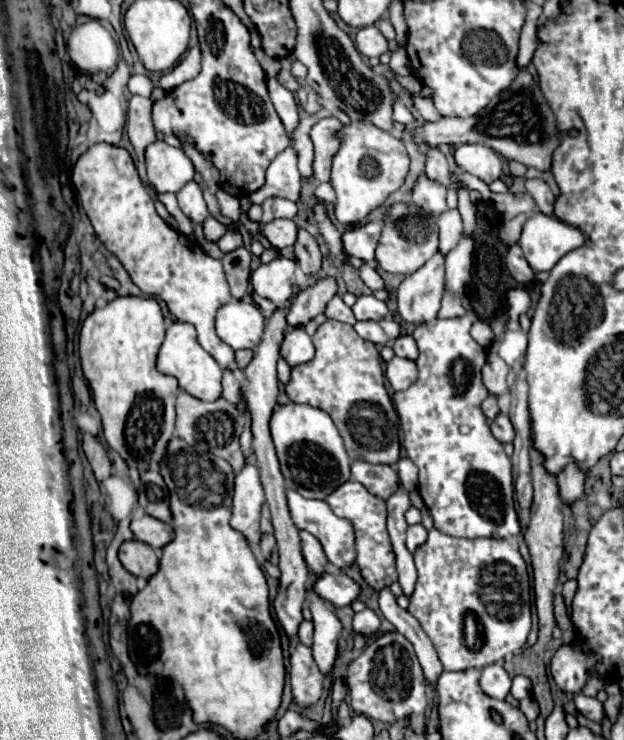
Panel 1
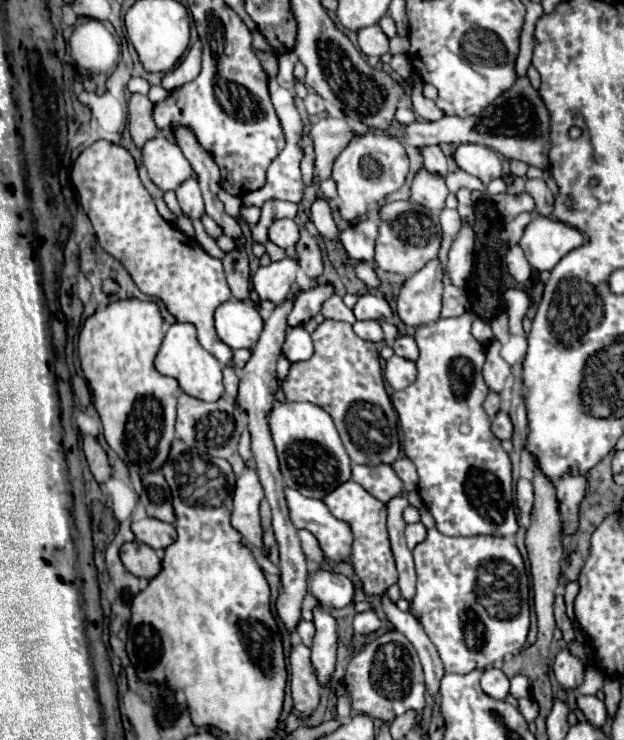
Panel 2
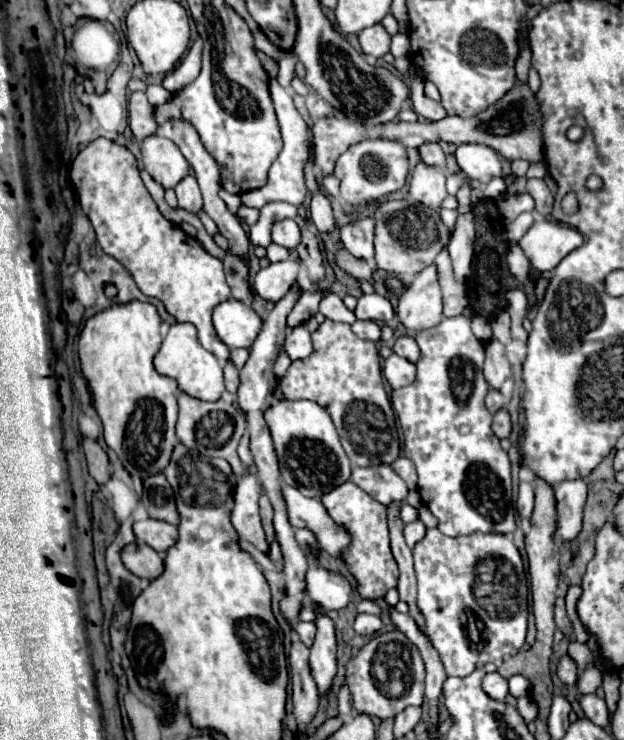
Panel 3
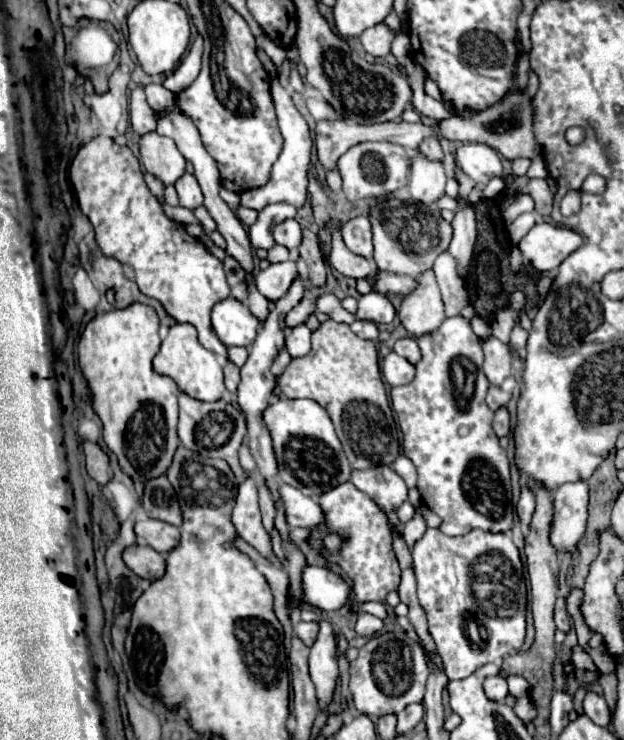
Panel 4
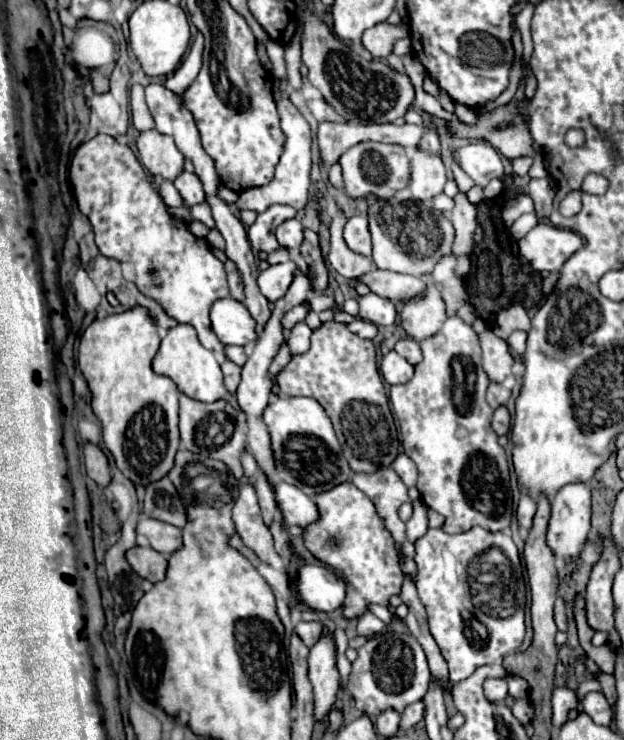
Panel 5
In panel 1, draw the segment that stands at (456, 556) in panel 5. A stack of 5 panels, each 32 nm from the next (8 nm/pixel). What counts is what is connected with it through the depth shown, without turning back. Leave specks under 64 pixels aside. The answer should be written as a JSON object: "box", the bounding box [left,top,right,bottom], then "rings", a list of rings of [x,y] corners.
{"box":[408,528,532,670],"rings":[[[432,528],[428,532],[426,544],[416,550],[414,562],[418,568],[418,582],[410,598],[408,612],[420,622],[420,626],[432,640],[438,658],[446,670],[482,668],[486,664],[504,660],[504,656],[510,652],[524,648],[532,620],[530,586],[528,586],[530,578],[526,572],[526,562],[518,554],[516,546],[512,546],[508,540],[494,540],[494,538],[474,538],[474,540],[454,538]]]}

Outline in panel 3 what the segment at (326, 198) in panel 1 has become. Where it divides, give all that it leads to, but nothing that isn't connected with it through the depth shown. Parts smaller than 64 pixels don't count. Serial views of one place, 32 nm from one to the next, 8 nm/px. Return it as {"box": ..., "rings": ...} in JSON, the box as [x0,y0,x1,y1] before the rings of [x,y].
{"box":[321,174,340,196],"rings":[[[333,174],[326,176],[322,182],[321,186],[327,195],[337,196],[340,182]]]}

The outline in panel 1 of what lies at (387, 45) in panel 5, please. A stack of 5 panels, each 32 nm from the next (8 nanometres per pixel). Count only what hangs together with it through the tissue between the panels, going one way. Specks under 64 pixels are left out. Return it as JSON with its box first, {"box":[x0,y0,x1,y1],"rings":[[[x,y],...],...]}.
{"box":[356,26,388,58],"rings":[[[366,26],[366,28],[360,28],[356,34],[356,48],[360,54],[372,58],[388,52],[388,42],[376,26]]]}

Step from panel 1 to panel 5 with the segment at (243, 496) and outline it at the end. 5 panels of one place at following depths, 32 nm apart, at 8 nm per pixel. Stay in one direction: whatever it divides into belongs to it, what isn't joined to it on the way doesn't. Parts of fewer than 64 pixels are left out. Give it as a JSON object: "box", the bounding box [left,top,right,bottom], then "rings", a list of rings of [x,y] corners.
{"box":[232,482,284,570],"rings":[[[244,482],[240,486],[240,496],[232,508],[232,520],[244,544],[252,548],[262,562],[266,562],[272,568],[284,570],[284,560],[276,554],[272,534],[262,522],[256,490],[252,482]]]}

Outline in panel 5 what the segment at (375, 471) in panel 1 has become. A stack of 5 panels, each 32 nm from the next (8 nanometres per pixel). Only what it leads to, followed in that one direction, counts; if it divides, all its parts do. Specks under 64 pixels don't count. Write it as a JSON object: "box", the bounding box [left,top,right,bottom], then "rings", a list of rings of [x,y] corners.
{"box":[352,468,416,576],"rings":[[[378,468],[376,472],[356,472],[352,476],[352,484],[360,488],[378,508],[378,514],[384,518],[386,528],[390,530],[394,542],[402,546],[402,552],[406,560],[402,562],[402,572],[414,576],[416,564],[414,564],[414,544],[406,540],[404,534],[404,522],[398,518],[398,508],[408,502],[408,492],[400,476],[392,468]]]}

